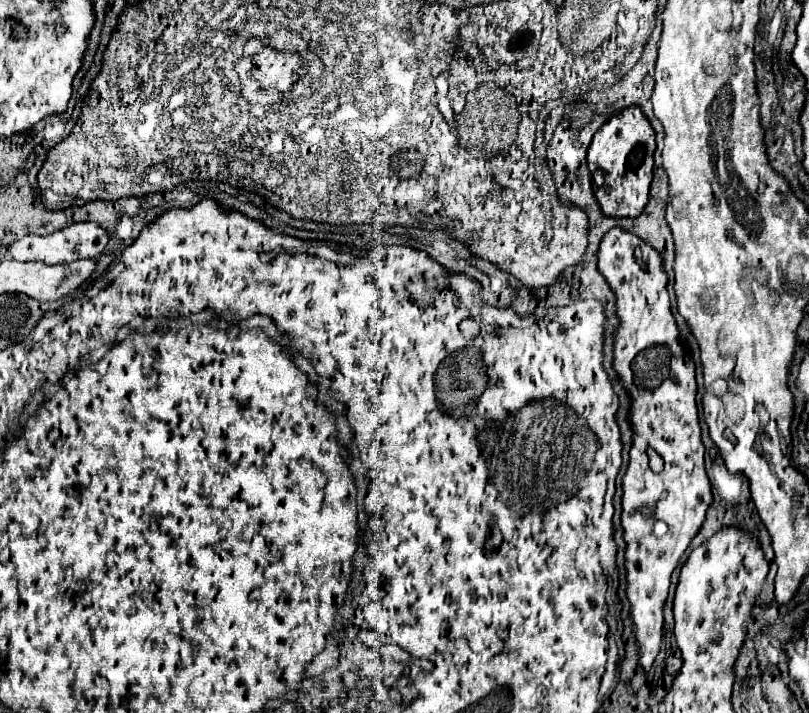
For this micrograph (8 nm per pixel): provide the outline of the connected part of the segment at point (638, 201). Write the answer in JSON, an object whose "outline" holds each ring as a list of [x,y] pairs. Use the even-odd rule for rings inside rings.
{"outline":[[[630,106],[624,108],[622,112],[616,112],[596,134],[594,140],[588,148],[588,168],[590,172],[594,172],[596,168],[602,168],[606,172],[606,184],[596,188],[594,196],[602,208],[604,214],[608,216],[640,216],[646,202],[648,202],[648,188],[652,182],[652,166],[654,166],[654,138],[656,132],[650,126],[650,122],[646,120],[646,116],[642,114],[642,110],[638,106]]]}

